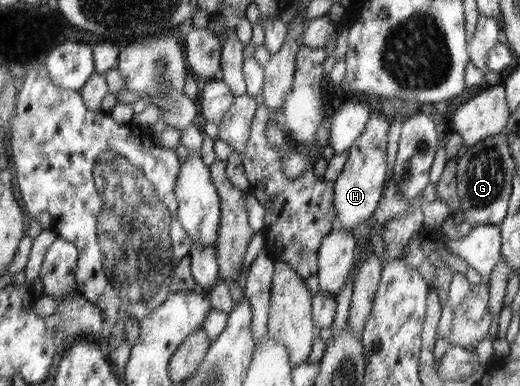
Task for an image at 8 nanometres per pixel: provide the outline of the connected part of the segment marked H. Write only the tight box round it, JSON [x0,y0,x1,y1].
[334,103,388,231]

